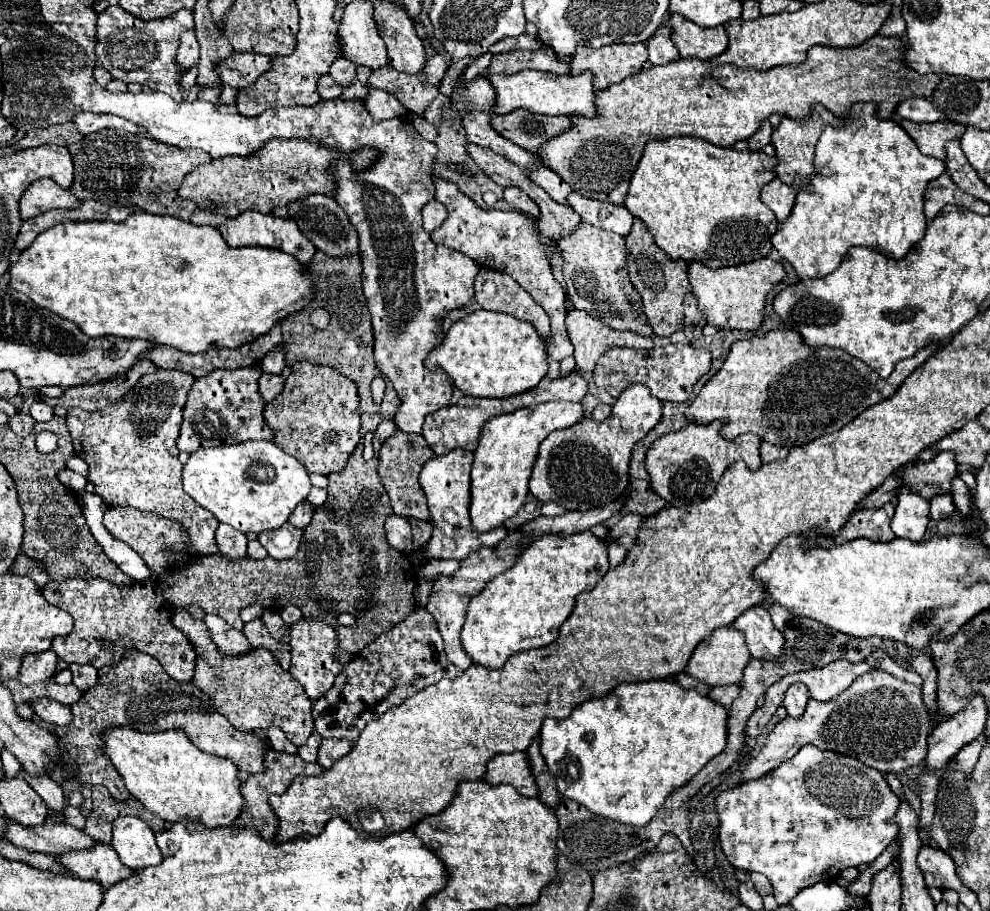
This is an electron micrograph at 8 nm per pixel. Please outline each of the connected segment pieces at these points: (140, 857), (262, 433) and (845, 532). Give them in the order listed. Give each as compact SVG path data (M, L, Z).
M118 817L114 821L112 849L132 871L158 865L162 861L154 833L140 817Z
M218 369L206 377L194 381L188 391L188 401L184 405L184 423L178 437L178 449L186 453L194 453L202 447L218 447L222 443L240 443L266 439L272 441L274 431L264 421L264 405L266 401L258 393L258 377L262 371L254 369L234 369L224 371Z
M886 503L880 509L858 509L850 521L842 527L840 533L834 537L834 545L842 545L854 539L870 539L870 541L892 541L896 535L890 529L890 521L894 515L894 505Z

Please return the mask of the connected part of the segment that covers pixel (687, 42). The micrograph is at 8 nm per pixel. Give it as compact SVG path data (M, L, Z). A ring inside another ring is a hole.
M682 15L670 17L672 27L672 41L680 51L680 57L698 57L698 59L712 59L726 51L728 35L724 27L702 29L692 21L686 21Z

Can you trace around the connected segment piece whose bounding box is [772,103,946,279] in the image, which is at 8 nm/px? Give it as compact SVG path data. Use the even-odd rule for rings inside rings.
M856 103L848 117L844 117L844 125L840 129L830 125L824 127L816 143L814 169L816 173L798 191L790 217L778 227L772 239L772 245L778 249L782 259L796 269L800 279L826 277L840 265L844 253L856 245L878 249L892 259L904 257L924 237L924 191L934 177L940 177L946 171L946 163L922 155L916 143L896 121L876 117L876 107L872 103Z

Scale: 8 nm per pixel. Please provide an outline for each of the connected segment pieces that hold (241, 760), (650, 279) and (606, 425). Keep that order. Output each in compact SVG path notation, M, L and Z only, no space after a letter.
M126 653L126 661L116 667L102 667L98 671L98 685L88 689L72 707L72 721L64 727L54 727L54 735L58 739L58 747L70 765L74 763L76 777L60 771L58 767L50 771L50 777L64 785L64 781L78 781L84 785L102 785L110 791L116 801L128 801L130 793L124 789L124 781L120 773L114 769L112 761L104 755L104 731L110 727L128 725L136 731L158 733L180 729L188 735L188 739L206 753L214 753L220 757L232 757L246 773L262 773L264 771L264 755L266 755L266 739L258 733L242 733L234 729L224 715L214 711L210 697L200 691L192 683L178 683L166 675L162 665L154 661L154 657L146 653Z
M634 221L632 231L626 237L626 249L628 249L628 275L630 275L634 289L642 297L648 323L654 335L670 337L674 331L680 331L684 327L682 301L684 301L684 295L690 291L688 263L682 259L672 261L662 249L658 249L650 233L644 229L642 221Z
M630 385L622 395L616 399L612 407L612 415L604 423L596 423L594 419L584 419L572 427L552 431L540 445L540 455L532 471L530 479L530 493L540 501L548 503L554 501L568 511L588 511L598 505L608 505L620 499L628 487L628 463L632 447L650 433L662 417L662 403L656 397L650 397L650 389L644 385Z

